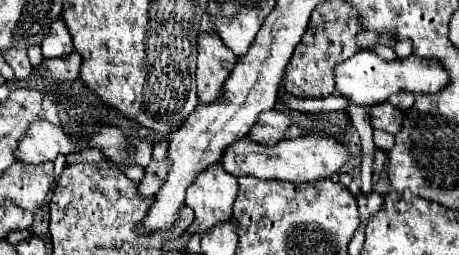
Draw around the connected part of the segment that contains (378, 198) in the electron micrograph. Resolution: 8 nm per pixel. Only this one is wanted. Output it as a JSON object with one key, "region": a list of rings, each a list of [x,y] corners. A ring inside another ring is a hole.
{"region":[[[370,191],[370,193],[358,193],[356,195],[356,203],[358,203],[358,211],[360,211],[360,219],[366,223],[370,219],[370,215],[376,213],[376,207],[380,207],[380,203],[384,201],[382,195]]]}

